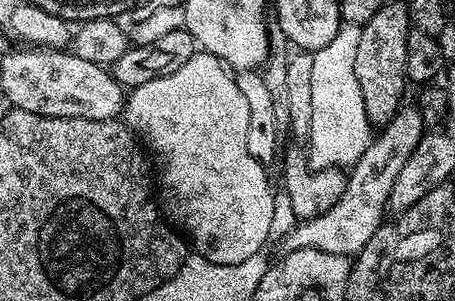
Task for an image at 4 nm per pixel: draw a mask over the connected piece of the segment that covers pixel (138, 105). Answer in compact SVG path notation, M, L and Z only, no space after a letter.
M198 51L186 63L182 63L182 67L178 67L178 71L174 71L170 75L162 75L158 79L150 79L150 83L142 83L137 89L131 90L131 92L127 94L124 102L122 120L124 124L132 130L133 134L143 142L147 152L151 154L151 156L152 153L156 156L154 169L155 172L156 169L160 172L160 185L158 181L159 208L162 210L163 216L167 218L173 226L183 230L187 240L190 242L191 248L193 245L193 247L196 248L193 250L195 250L199 256L210 259L210 263L233 265L234 263L253 260L253 258L257 256L255 253L258 252L264 244L269 244L270 221L274 214L276 193L274 192L274 188L272 189L268 183L268 173L264 170L267 168L265 168L261 161L254 159L254 155L250 155L250 151L246 151L246 127L250 120L250 110L246 108L246 99L242 95L242 91L238 91L238 83L236 82L235 76L225 68L217 57L203 51Z

